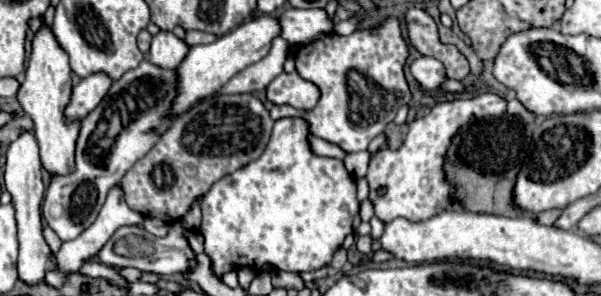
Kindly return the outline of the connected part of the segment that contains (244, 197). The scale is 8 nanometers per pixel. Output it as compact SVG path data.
M304 118L276 120L264 154L218 180L202 198L200 234L204 236L206 254L212 258L212 268L218 276L232 266L254 266L258 270L262 264L288 272L314 272L330 266L334 252L352 232L352 220L360 206L356 200L356 182L342 160L322 158L312 152L308 128Z

